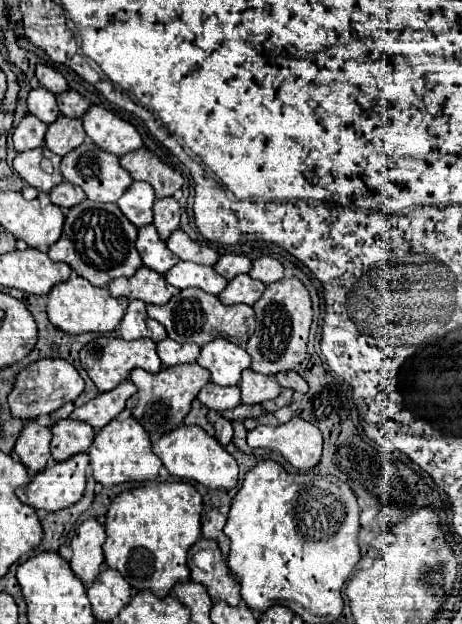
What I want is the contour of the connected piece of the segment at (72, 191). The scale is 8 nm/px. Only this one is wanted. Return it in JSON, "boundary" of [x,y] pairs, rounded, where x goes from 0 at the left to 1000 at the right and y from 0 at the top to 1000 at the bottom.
{"boundary":[[[136,292],[110,304],[106,321],[128,333],[149,333],[149,330],[167,330],[171,324],[180,324],[184,311],[180,311],[180,304],[171,304],[171,298]]]}

